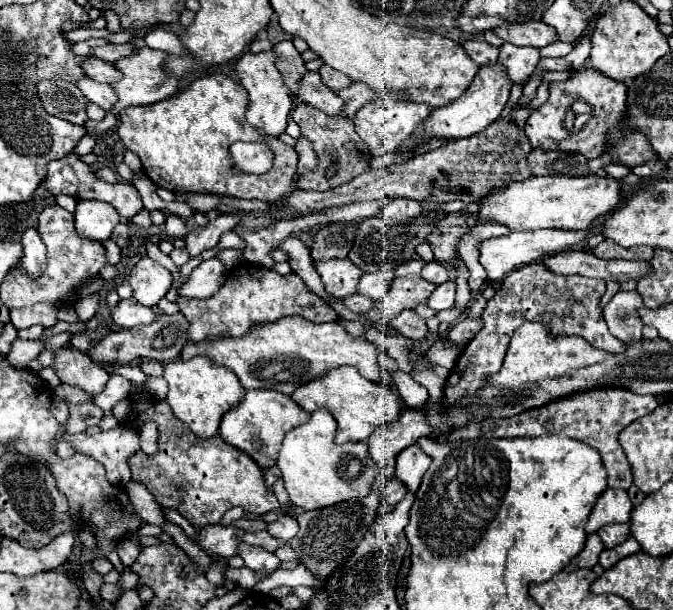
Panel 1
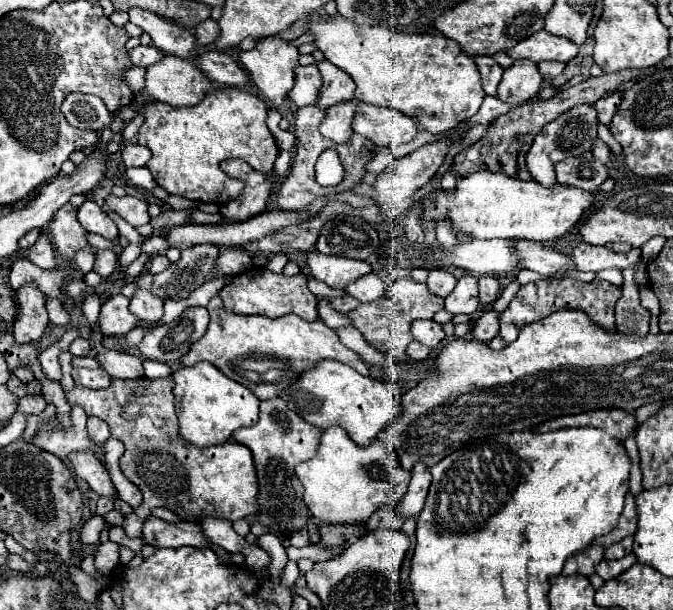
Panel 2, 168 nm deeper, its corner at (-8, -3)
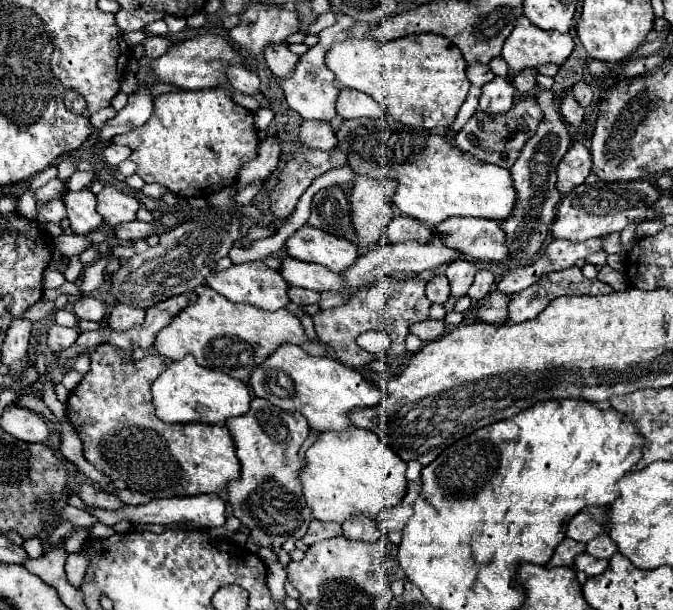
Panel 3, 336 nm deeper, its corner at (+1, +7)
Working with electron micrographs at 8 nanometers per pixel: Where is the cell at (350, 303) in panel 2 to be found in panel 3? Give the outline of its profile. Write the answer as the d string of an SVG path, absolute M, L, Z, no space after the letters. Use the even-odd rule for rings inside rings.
M290 287L290 289L288 289L288 299L290 299L292 303L298 303L298 305L310 305L310 303L318 303L320 293L318 293L318 291L310 291L310 289Z

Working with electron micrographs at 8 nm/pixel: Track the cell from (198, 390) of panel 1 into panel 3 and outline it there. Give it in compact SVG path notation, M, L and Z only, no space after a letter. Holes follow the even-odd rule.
M186 355L176 363L172 361L168 369L152 383L154 409L166 423L224 423L230 417L248 413L250 401L250 391L242 381L196 365L192 355Z

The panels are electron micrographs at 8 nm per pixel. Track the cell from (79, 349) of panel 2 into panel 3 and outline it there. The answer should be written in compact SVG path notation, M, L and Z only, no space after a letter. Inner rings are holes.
M52 325L52 327L48 329L46 343L48 343L48 347L50 347L54 353L58 353L58 351L68 349L76 339L78 339L78 329L68 329L68 327Z

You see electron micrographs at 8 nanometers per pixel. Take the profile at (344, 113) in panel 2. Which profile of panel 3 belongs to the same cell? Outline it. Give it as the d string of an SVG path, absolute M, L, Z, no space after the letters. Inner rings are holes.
M302 121L298 143L308 149L334 149L336 137L334 137L334 125L324 121Z

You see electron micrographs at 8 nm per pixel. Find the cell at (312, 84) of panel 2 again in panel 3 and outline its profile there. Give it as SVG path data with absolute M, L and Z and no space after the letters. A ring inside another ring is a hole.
M268 45L268 49L264 49L264 63L278 77L288 77L294 71L298 59L300 57L294 55L288 45Z

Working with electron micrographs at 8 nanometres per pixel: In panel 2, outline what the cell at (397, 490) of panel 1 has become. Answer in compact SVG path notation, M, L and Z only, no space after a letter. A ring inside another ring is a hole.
M381 505L367 521L369 531L375 531L375 529L401 529L401 525L403 525L403 519L399 519L395 515L391 505Z

